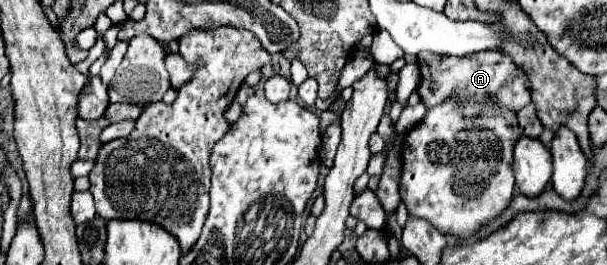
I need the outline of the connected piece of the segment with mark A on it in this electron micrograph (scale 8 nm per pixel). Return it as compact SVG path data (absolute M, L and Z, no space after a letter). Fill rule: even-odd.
M501 50L477 52L473 56L461 56L461 58L455 56L443 58L433 52L421 52L417 60L421 70L419 94L421 100L427 104L427 108L441 104L445 98L457 98L463 102L465 114L473 116L479 112L479 104L487 104L489 100L501 104L503 108L513 110L521 110L525 104L531 102L531 90L525 72L511 60L509 54L503 54Z

